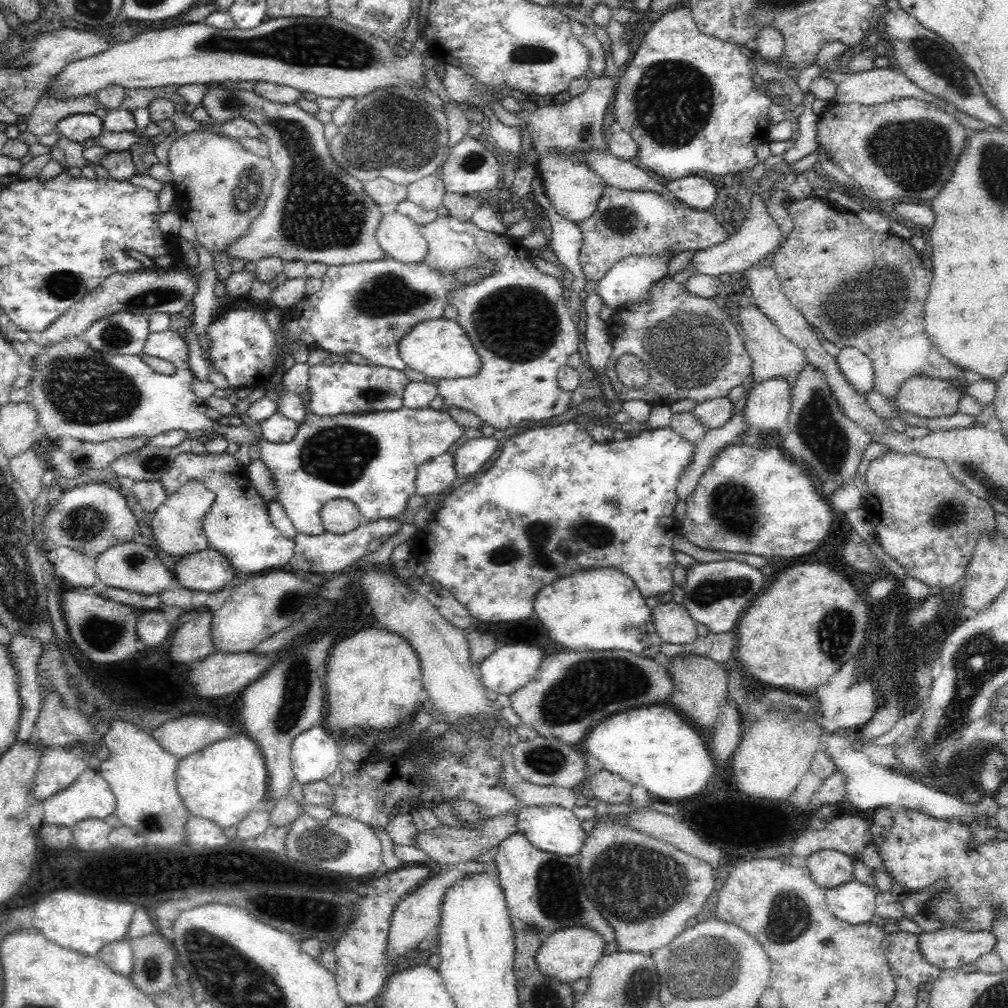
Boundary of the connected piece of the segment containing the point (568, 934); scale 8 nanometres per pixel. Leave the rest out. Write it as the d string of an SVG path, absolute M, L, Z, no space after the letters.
M572 926L572 928L558 930L558 932L542 938L534 960L540 974L562 984L571 985L573 982L587 978L596 961L602 958L604 945L600 935L592 932L589 928Z

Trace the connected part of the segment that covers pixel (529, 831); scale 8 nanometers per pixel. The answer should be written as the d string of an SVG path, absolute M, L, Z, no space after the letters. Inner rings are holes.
M543 804L536 806L521 806L515 810L515 832L524 835L524 838L538 850L548 852L551 855L577 856L579 850L585 843L586 833L582 829L582 822L578 821L571 810L556 806L554 804Z

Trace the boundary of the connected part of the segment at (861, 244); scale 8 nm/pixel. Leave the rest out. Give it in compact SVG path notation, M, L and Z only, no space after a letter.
M816 195L789 200L786 204L793 231L786 243L779 245L770 265L775 270L783 293L791 305L813 326L822 340L828 340L838 349L856 348L873 364L875 386L884 398L892 400L897 388L911 376L920 373L950 382L962 381L964 370L948 361L932 344L923 327L924 305L933 272L924 267L922 253L916 251L909 240L891 231L878 232L868 227L859 214L836 202Z

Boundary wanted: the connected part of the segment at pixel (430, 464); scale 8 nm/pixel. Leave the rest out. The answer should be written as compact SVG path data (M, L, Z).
M449 449L417 468L414 495L431 496L444 492L452 484L456 473Z

